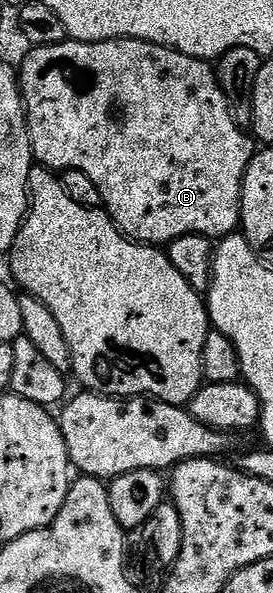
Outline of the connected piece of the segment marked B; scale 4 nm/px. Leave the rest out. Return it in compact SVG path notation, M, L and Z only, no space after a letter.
M67 38L58 44L31 47L29 51L22 68L20 64L20 83L22 101L26 103L28 134L35 161L41 167L58 174L68 170L80 170L80 174L88 174L88 178L92 178L92 183L96 185L96 190L100 190L102 208L113 218L114 225L124 236L138 241L139 244L169 246L173 240L184 234L221 238L239 231L242 222L242 183L254 157L256 144L251 133L234 120L234 114L218 81L217 71L207 61L197 60L188 54L180 54L171 48L143 40L105 40L97 44Z

